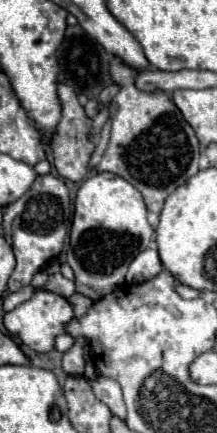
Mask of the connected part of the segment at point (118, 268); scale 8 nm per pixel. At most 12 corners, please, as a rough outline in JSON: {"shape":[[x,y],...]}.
{"shape":[[97,173],[75,197],[67,263],[99,301],[153,227],[141,193]]}

